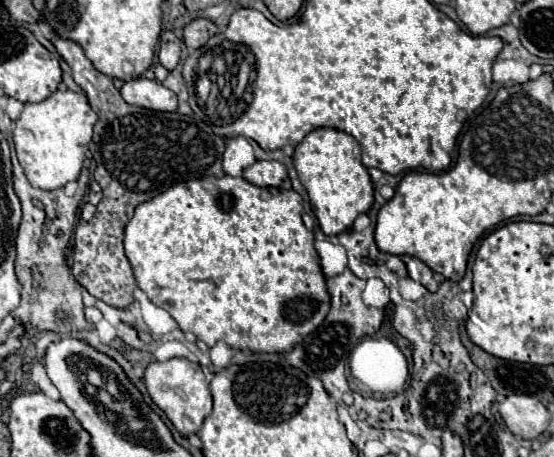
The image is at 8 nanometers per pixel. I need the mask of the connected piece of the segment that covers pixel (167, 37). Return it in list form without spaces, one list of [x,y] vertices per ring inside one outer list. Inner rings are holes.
[[[166,30],[160,34],[160,52],[158,52],[160,64],[166,66],[168,70],[176,68],[180,60],[180,40],[172,30]]]

